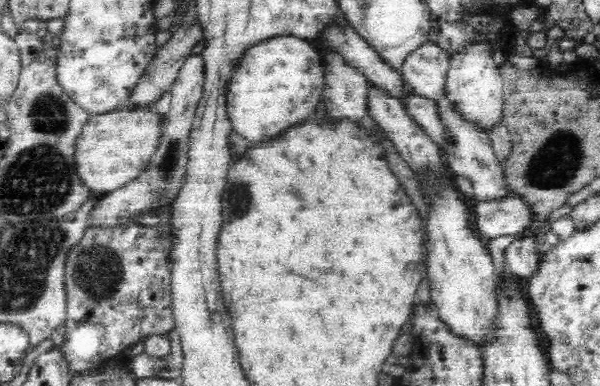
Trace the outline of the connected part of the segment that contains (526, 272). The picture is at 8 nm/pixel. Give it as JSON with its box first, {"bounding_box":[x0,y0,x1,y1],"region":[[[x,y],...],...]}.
{"bounding_box":[504,236,543,281],"region":[[[534,236],[520,237],[509,244],[504,253],[507,267],[526,281],[538,269],[543,251]]]}

